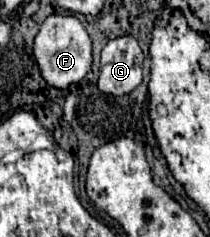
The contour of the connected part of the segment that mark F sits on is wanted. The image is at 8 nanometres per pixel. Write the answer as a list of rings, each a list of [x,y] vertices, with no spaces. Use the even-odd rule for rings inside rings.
[[[48,16],[42,22],[42,26],[40,26],[40,30],[34,38],[34,58],[36,58],[36,64],[40,68],[42,78],[50,86],[68,88],[70,84],[78,84],[90,72],[90,66],[92,66],[92,40],[90,40],[88,32],[84,30],[84,26],[78,18],[74,18],[74,16]]]

